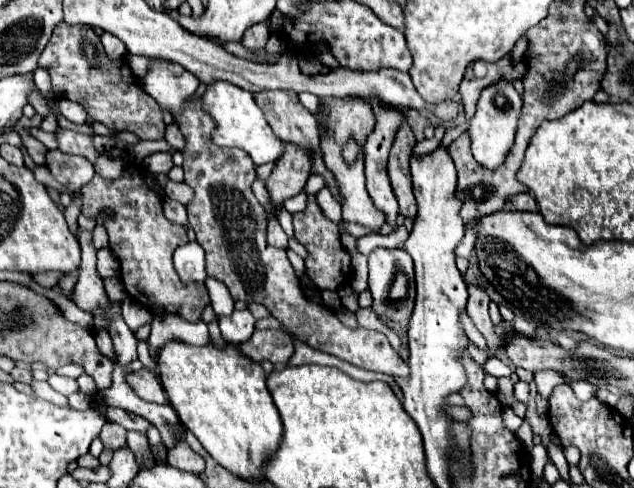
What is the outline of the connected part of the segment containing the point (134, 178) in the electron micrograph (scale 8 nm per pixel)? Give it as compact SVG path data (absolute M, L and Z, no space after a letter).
M127 165L123 173L117 179L103 179L95 175L81 193L81 213L87 219L93 219L97 225L103 225L109 235L109 249L117 257L121 265L121 281L125 283L125 291L129 293L131 299L141 303L153 313L177 313L185 317L187 321L199 321L203 307L209 303L209 293L203 283L191 283L183 285L179 275L173 269L173 251L179 245L185 245L187 239L187 229L181 225L173 225L165 215L161 207L161 197L145 183L145 173L139 171L137 165Z

